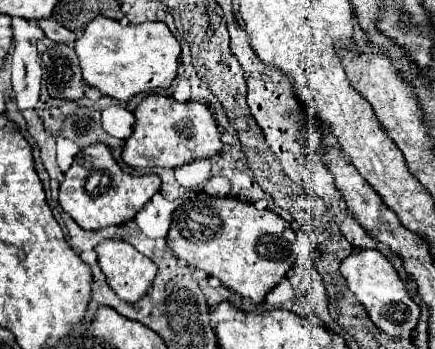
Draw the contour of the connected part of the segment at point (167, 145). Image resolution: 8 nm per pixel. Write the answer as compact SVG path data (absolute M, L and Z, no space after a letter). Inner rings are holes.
M149 94L135 108L135 126L133 134L125 140L123 162L133 168L175 168L197 158L211 158L221 152L223 142L213 120L213 112L207 104L201 102L177 102L171 96Z

